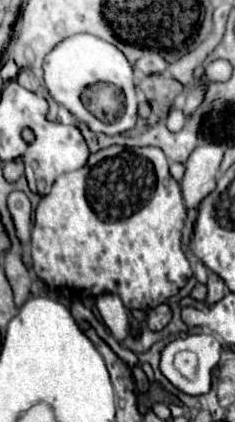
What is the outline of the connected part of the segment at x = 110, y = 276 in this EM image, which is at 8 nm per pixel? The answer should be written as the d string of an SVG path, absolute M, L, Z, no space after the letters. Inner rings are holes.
M121 145L101 149L91 153L85 167L59 175L51 193L39 201L31 233L33 271L61 297L75 299L83 295L97 297L103 293L115 293L127 309L149 311L177 295L193 275L189 259L181 247L185 215L187 207L183 203L181 187L171 177L167 157L161 149Z

